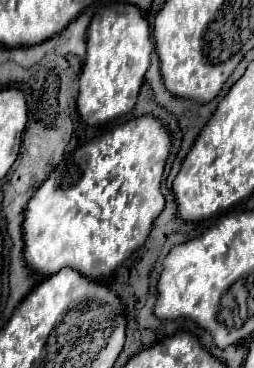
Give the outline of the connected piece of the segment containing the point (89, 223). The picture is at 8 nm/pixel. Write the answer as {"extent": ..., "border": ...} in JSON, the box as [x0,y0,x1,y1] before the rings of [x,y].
{"extent":[22,117,170,281],"border":[[[132,117],[114,131],[103,134],[90,143],[74,149],[60,161],[48,179],[34,191],[24,207],[22,235],[24,257],[32,271],[52,275],[62,267],[72,265],[84,277],[100,281],[110,277],[124,259],[128,259],[146,241],[154,219],[164,209],[160,181],[166,159],[170,155],[170,133],[154,117]]]}

